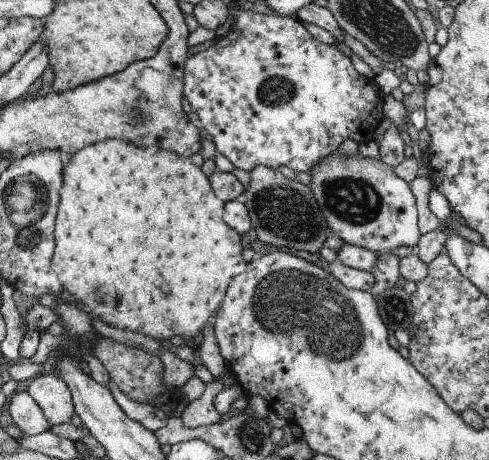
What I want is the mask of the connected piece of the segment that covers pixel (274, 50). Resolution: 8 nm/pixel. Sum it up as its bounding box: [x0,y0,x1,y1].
[182,9,384,173]

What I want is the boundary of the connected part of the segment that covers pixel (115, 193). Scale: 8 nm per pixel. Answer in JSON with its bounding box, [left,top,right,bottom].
[50,139,242,340]

